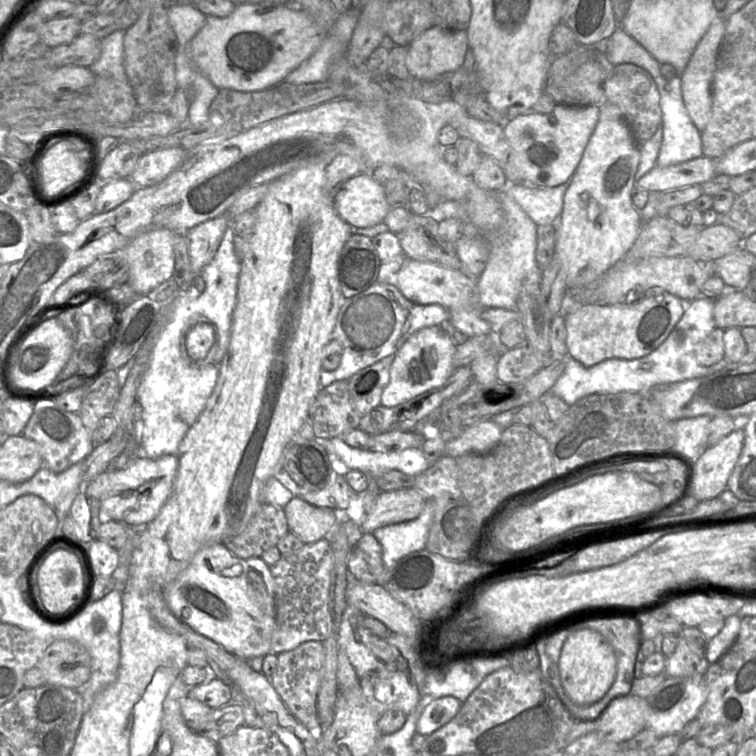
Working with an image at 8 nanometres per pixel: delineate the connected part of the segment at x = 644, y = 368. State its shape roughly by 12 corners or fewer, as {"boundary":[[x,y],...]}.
{"boundary":[[714,301],[686,302],[652,353],[586,367],[568,357],[551,393],[569,406],[711,375],[697,345],[715,328]]}

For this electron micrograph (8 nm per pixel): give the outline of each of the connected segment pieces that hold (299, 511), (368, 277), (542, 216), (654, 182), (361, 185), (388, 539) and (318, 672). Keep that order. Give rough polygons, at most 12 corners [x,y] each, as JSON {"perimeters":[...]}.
{"perimeters":[[[291,499],[289,530],[305,544],[327,537],[334,509]],[[352,235],[338,260],[343,298],[375,284],[372,239]],[[569,182],[504,190],[539,226],[557,223]],[[705,155],[654,167],[635,181],[649,192],[701,185],[716,176]],[[370,172],[351,177],[335,195],[349,225],[383,222],[392,207]],[[426,500],[417,518],[372,532],[392,569],[425,549],[434,513]],[[325,647],[277,654],[271,684],[317,740]]]}

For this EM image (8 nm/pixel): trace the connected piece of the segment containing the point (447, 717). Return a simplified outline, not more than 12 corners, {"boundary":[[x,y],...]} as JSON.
{"boundary":[[453,696],[431,700],[417,722],[429,736],[460,711]]}

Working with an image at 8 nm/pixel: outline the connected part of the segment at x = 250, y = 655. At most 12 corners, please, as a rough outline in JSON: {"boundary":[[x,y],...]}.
{"boundary":[[202,547],[164,588],[169,610],[238,658],[271,653],[262,557]]}

